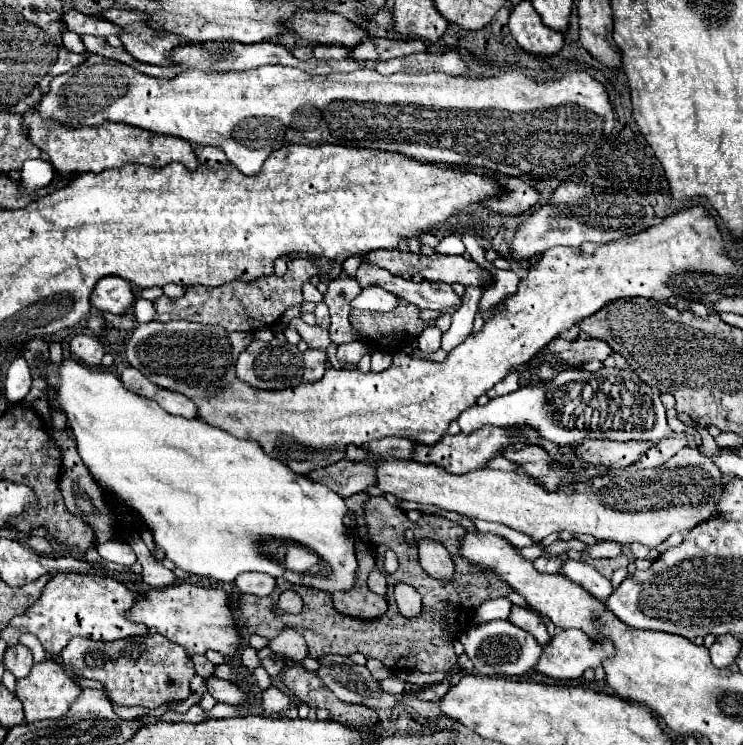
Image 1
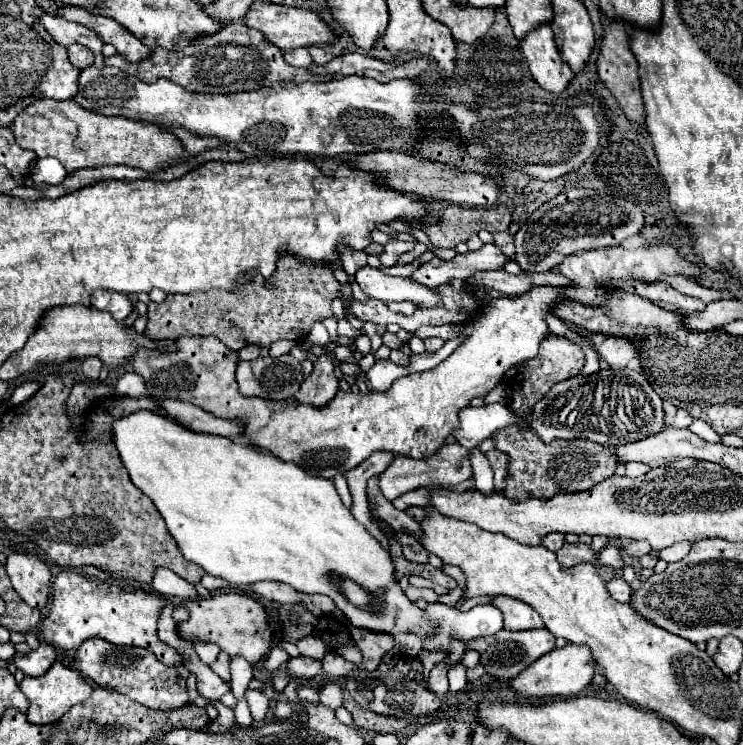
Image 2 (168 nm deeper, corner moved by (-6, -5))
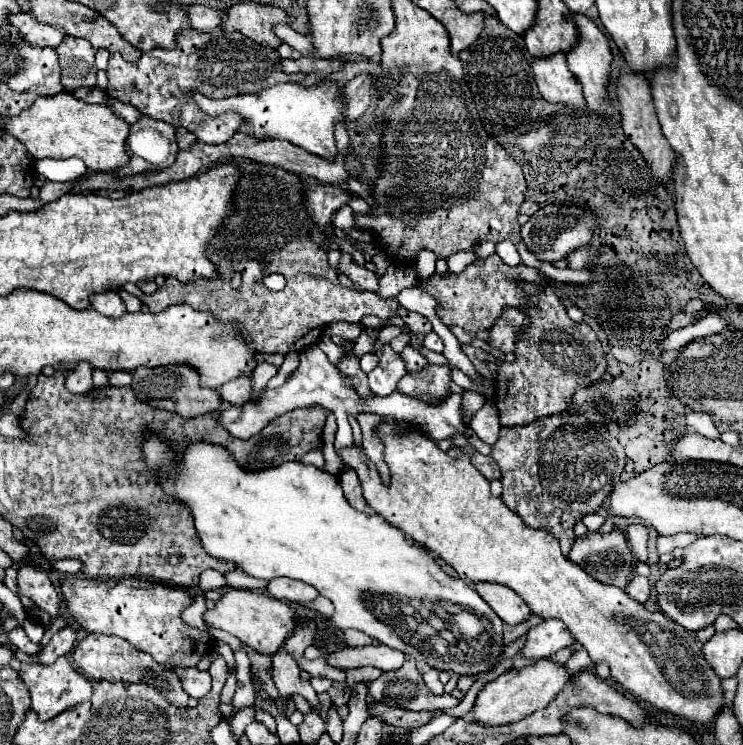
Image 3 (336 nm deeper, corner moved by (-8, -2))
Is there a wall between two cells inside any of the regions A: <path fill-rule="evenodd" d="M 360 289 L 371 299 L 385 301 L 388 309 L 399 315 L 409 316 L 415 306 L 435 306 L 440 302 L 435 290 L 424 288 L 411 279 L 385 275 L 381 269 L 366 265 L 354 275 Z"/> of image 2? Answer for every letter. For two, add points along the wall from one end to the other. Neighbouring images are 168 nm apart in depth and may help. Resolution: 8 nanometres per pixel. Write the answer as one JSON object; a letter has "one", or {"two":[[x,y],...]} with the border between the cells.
{"A":{"two":[[387,303],[389,301],[410,300],[415,305]]}}

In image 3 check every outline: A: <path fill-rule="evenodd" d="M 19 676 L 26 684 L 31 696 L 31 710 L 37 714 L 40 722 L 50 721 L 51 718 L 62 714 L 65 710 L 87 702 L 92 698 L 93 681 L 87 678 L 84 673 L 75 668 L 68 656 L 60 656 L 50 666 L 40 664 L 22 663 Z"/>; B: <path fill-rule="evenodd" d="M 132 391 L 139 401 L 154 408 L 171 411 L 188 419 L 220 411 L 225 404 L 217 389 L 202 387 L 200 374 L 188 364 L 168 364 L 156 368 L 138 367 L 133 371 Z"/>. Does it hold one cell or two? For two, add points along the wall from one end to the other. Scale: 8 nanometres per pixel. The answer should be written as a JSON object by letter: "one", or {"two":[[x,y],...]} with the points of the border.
{"A":"one","B":"one"}

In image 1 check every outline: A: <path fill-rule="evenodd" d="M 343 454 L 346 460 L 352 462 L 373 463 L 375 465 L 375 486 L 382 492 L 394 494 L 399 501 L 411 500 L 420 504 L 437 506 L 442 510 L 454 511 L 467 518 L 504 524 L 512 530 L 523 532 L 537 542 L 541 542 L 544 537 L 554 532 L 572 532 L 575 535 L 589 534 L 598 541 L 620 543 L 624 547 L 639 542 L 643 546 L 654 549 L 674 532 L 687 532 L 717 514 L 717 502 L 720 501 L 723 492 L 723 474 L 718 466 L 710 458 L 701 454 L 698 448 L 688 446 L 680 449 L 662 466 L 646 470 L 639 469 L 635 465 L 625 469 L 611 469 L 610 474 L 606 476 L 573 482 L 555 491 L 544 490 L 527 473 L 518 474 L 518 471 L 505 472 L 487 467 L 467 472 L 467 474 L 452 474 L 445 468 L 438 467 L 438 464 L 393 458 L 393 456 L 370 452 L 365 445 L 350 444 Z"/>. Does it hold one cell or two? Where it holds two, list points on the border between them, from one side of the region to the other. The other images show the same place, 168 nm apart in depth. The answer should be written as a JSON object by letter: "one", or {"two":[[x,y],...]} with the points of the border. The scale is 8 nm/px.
{"A":"one"}

